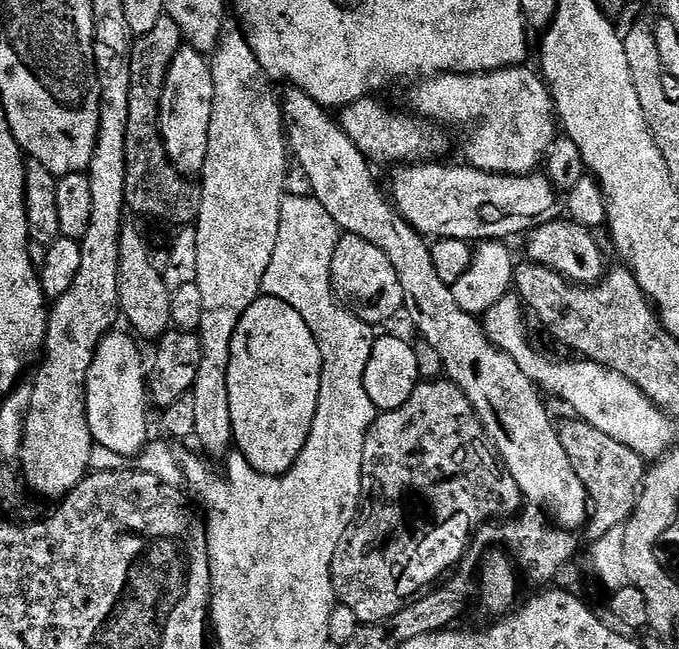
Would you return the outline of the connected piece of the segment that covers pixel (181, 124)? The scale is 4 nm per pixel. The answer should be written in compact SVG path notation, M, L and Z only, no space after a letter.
M191 46L181 47L180 52L174 58L174 62L169 64L164 74L164 90L159 93L160 98L160 139L164 141L164 149L168 155L168 160L172 163L177 173L183 174L185 177L192 178L192 175L203 173L204 163L206 162L206 150L208 149L208 139L210 138L210 114L214 106L214 82L212 81L212 70L209 61L205 59L201 53L196 52Z

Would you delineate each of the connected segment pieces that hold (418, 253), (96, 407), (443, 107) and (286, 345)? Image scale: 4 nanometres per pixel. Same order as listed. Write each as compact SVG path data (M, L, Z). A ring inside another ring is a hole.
M288 86L285 87L285 89L284 96L282 92L282 115L284 118L286 143L290 149L291 155L294 157L295 163L296 160L300 163L300 168L304 171L304 176L308 179L309 186L312 187L309 188L311 195L315 196L318 202L322 202L322 206L326 206L326 214L330 214L330 218L334 218L334 222L340 227L341 233L349 236L357 236L366 242L370 242L374 246L378 246L386 254L386 258L390 258L390 266L394 266L394 270L398 274L398 282L402 282L402 290L404 291L403 311L405 313L408 312L409 318L412 319L413 326L420 331L421 338L436 351L437 358L444 363L443 375L451 380L452 383L457 384L462 390L462 394L466 394L466 398L472 403L472 409L476 412L476 417L480 420L480 424L484 428L491 447L494 449L496 455L500 457L500 462L503 464L505 470L513 476L514 482L520 487L523 499L531 502L535 507L546 512L559 527L569 530L583 529L585 525L587 525L590 515L590 501L587 488L582 484L581 478L578 478L574 466L571 465L570 458L567 456L566 450L563 448L563 444L560 441L560 433L557 425L555 423L552 425L552 420L548 417L547 410L544 409L545 397L542 395L541 389L537 388L533 380L526 378L526 374L522 374L522 370L518 370L518 364L514 362L514 358L510 358L502 351L502 349L495 348L495 346L488 341L488 335L484 333L483 323L481 323L477 317L471 316L468 312L464 312L462 306L458 306L458 302L454 302L454 294L452 293L450 285L446 282L442 282L442 278L438 278L438 270L434 270L432 250L429 241L421 236L420 233L416 232L414 226L410 226L410 222L406 222L402 219L399 212L396 210L396 205L393 204L391 199L386 195L385 189L384 192L380 189L380 184L376 181L375 174L372 173L372 171L374 171L373 165L360 153L358 146L354 146L354 142L350 142L350 138L347 134L340 129L339 123L337 123L333 117L331 120L331 118L328 117L331 115L329 115L324 107L314 98L307 96L301 88Z
M113 330L100 339L84 387L84 405L93 441L117 457L136 458L150 440L150 435L148 436L150 395L146 387L144 356L140 353L139 346L135 344L137 341L127 331L124 332Z
M528 66L500 68L497 72L441 72L413 83L416 85L408 100L417 117L468 132L463 159L471 167L483 172L527 176L545 163L558 136L552 94L533 72Z
M261 294L250 310L242 314L230 342L228 389L232 439L244 461L264 476L288 472L298 454L302 454L318 410L323 365L310 326L282 298Z

